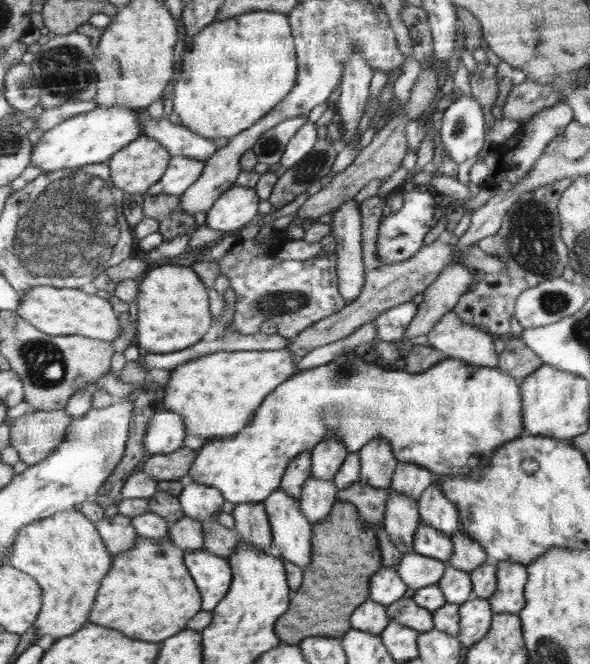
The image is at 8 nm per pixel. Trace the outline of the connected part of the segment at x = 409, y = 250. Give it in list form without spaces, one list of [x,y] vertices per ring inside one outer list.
[[[410,186],[404,190],[404,206],[391,216],[380,220],[377,238],[378,259],[384,263],[396,263],[412,258],[414,253],[424,246],[424,237],[434,226],[435,204],[439,201],[437,194],[425,188]]]

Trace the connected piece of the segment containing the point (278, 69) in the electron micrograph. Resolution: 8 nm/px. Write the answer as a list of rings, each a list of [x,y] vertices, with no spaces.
[[[250,11],[238,16],[230,17],[220,21],[212,21],[208,26],[205,26],[198,33],[192,35],[189,48],[184,51],[182,57],[182,73],[180,78],[176,81],[173,88],[173,111],[178,114],[180,118],[180,125],[186,126],[188,130],[198,134],[199,136],[206,137],[212,140],[216,138],[233,138],[241,135],[243,131],[252,127],[254,123],[258,123],[262,116],[268,114],[280,100],[282,100],[296,84],[296,74],[298,74],[298,63],[296,63],[295,44],[291,33],[291,26],[288,24],[289,17],[287,14],[280,14],[278,12],[268,11]]]

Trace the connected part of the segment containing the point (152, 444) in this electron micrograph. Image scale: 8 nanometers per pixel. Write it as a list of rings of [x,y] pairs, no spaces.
[[[158,410],[148,423],[144,436],[146,460],[155,454],[168,454],[184,447],[184,418],[171,410]]]

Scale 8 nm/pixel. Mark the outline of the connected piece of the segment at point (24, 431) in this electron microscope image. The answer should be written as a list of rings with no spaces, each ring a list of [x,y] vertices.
[[[64,409],[52,411],[34,411],[12,422],[12,446],[18,450],[20,459],[29,466],[36,466],[46,459],[64,440],[70,416]]]

